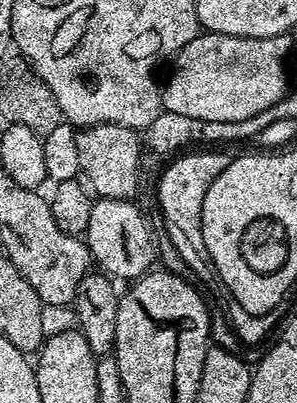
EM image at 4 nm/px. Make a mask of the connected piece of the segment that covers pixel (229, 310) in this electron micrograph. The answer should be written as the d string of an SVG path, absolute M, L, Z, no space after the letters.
M200 148L195 152L184 152L173 157L172 162L164 170L160 178L160 214L164 217L162 226L168 230L169 238L177 246L178 252L186 260L191 270L191 277L197 283L205 282L210 289L216 290L216 302L229 325L245 347L260 342L268 333L273 333L277 326L272 318L248 318L248 314L240 314L236 306L229 301L230 291L226 284L220 282L218 272L212 266L210 256L206 252L206 240L202 240L202 200L206 200L206 192L210 192L210 184L222 176L222 172L232 163L233 155L223 154L220 148Z

